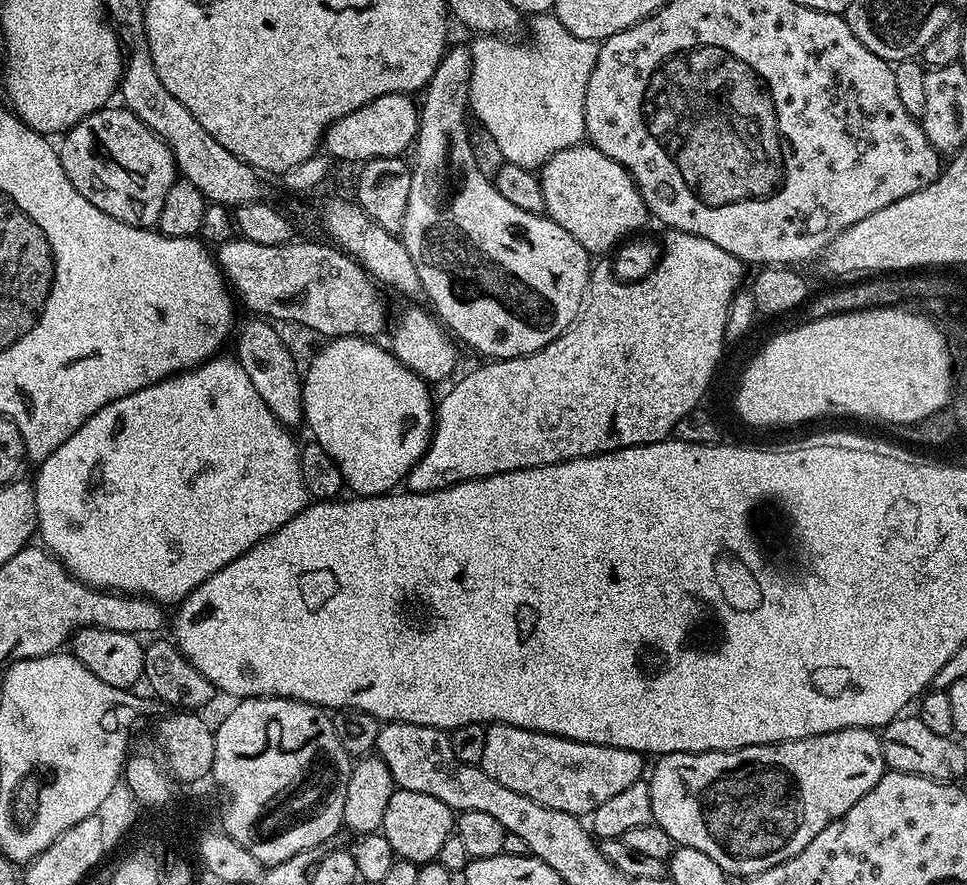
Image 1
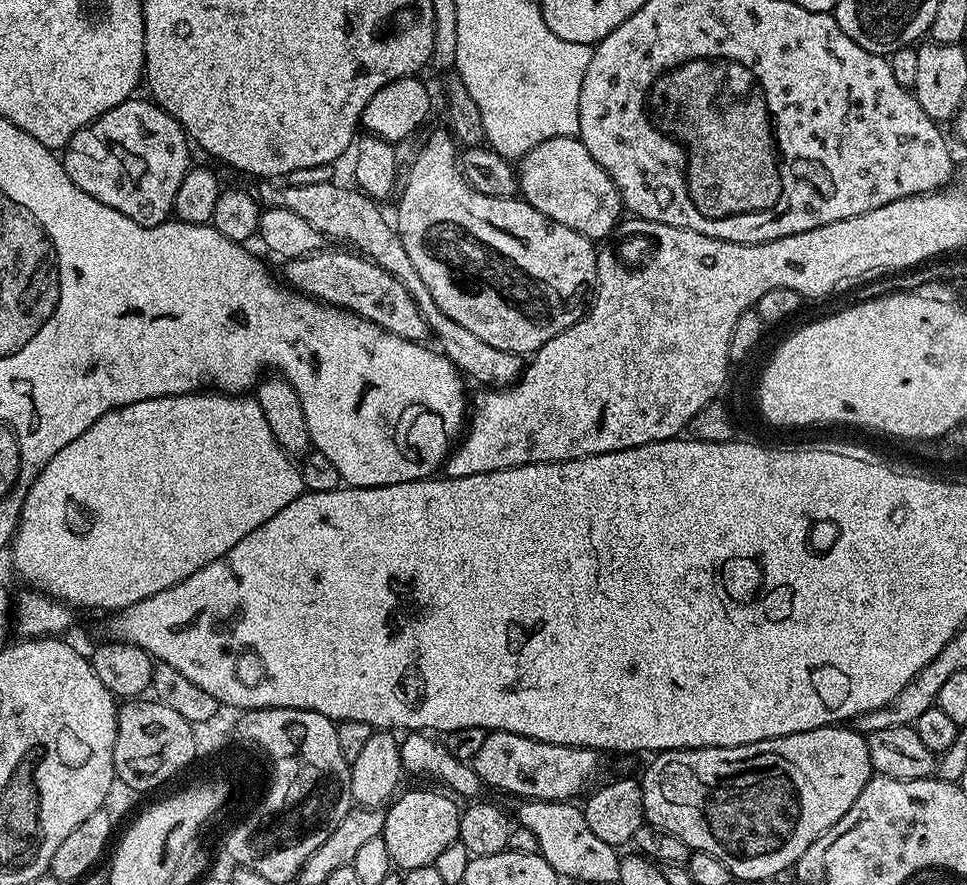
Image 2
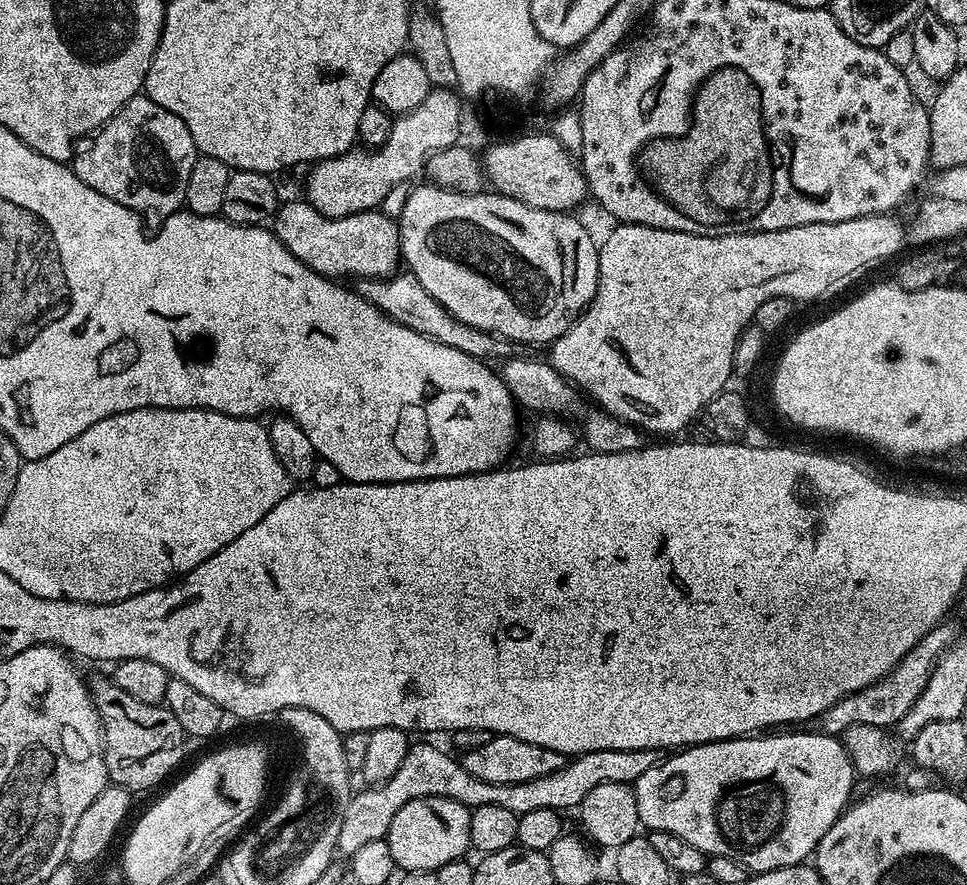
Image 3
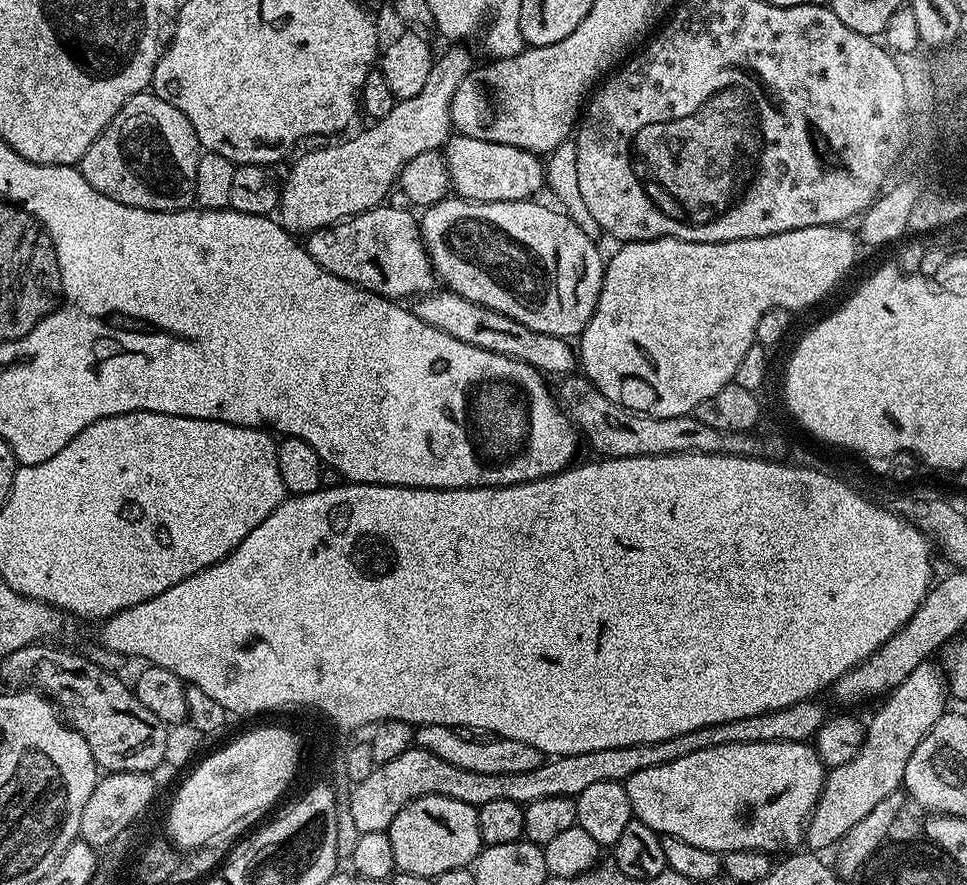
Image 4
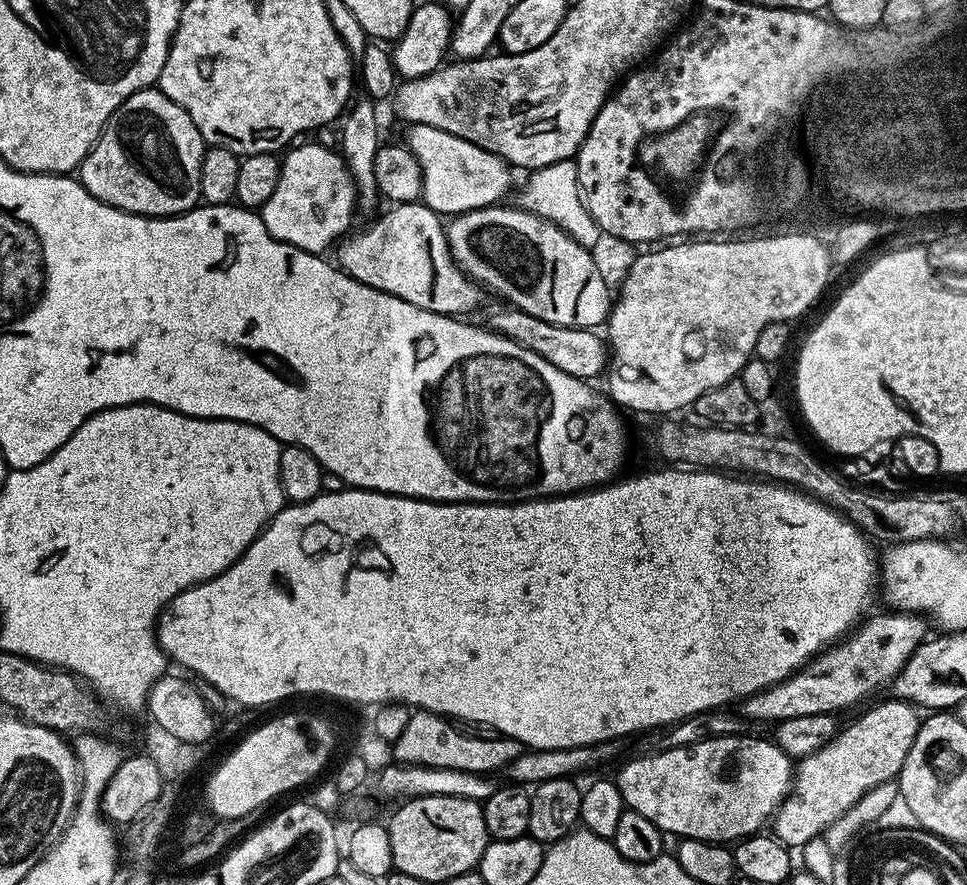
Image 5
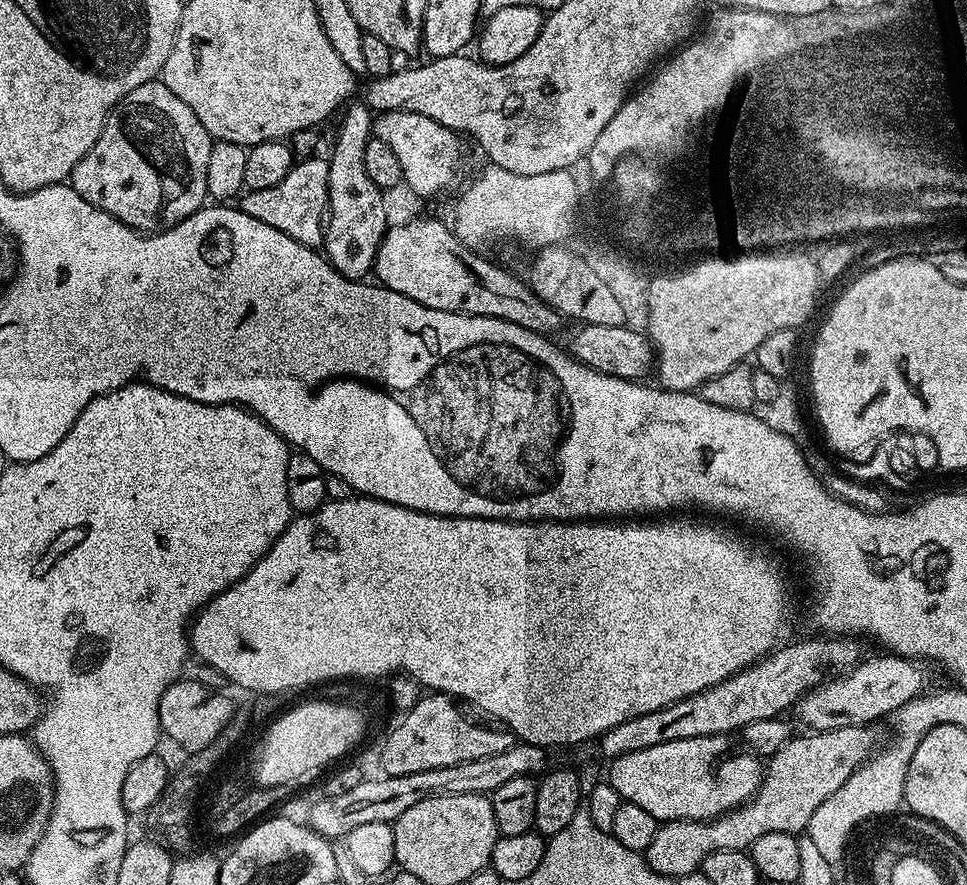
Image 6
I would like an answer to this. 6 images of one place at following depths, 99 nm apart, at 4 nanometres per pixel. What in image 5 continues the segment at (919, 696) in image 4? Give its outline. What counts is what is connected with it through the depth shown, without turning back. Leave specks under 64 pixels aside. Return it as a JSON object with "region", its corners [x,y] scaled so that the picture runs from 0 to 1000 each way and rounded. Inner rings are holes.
{"region":[[[917,790],[904,797],[899,805],[891,806],[878,823],[877,819],[870,821],[865,834],[850,843],[850,847],[838,852],[822,864],[819,894],[815,896],[796,931],[802,948],[814,954],[816,959],[824,960],[823,958],[829,957],[830,954],[838,953],[843,945],[851,946],[859,931],[867,929],[867,924],[876,920],[896,896],[930,878],[933,861],[937,861],[937,852],[941,852],[941,843],[945,843],[953,809],[936,791]]]}

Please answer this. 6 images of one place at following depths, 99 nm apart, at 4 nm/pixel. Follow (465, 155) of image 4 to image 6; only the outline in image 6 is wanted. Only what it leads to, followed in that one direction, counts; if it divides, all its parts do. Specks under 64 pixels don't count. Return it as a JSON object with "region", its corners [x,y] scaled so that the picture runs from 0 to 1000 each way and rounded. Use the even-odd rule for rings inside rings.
{"region":[[[394,127],[387,136],[388,157],[399,160],[416,188],[417,207],[430,221],[451,221],[476,199],[477,155],[466,145],[431,127]]]}

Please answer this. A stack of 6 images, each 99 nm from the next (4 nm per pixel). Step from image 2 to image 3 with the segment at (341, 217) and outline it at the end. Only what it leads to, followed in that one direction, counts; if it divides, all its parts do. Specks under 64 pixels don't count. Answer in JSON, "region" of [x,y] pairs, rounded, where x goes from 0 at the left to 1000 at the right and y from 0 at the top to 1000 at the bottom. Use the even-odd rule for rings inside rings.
{"region":[[[531,400],[518,411],[521,412],[516,412],[515,419],[519,432],[525,437],[539,462],[547,461],[548,464],[554,466],[553,468],[568,468],[598,481],[598,488],[603,501],[605,497],[611,510],[650,511],[663,505],[664,489],[662,485],[639,473],[637,470],[633,470],[615,455],[609,454],[605,444],[601,443],[590,429],[584,427],[581,421],[571,415],[566,406],[548,407],[544,402]]]}

